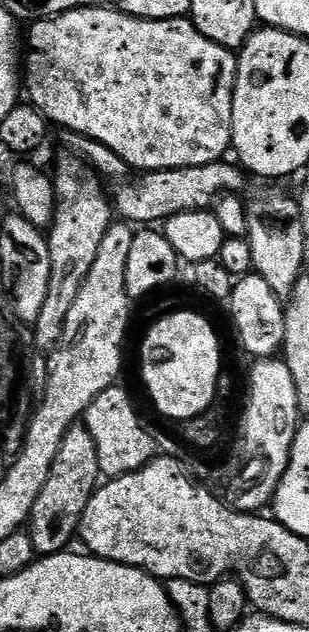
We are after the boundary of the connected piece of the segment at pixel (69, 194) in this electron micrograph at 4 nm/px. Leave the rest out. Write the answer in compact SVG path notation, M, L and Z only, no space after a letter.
M63 155L56 160L56 213L46 232L50 250L50 286L34 325L35 347L45 354L51 353L60 343L66 314L70 314L70 306L74 306L74 298L78 298L78 290L86 274L90 274L90 266L94 266L98 246L114 222L114 209L109 193L104 193L105 181L100 173L78 155Z

